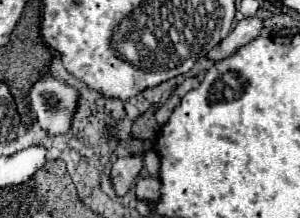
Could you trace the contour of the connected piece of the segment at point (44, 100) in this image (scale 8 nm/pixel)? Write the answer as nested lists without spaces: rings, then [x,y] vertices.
[[[45,77],[31,87],[29,99],[39,125],[49,135],[61,135],[69,131],[71,117],[77,105],[77,91],[73,87]]]

